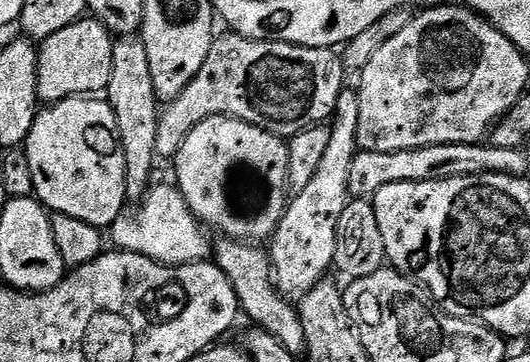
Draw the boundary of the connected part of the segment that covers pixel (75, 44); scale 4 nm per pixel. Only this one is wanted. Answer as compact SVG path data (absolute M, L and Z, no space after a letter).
M94 17L78 19L69 29L53 33L38 44L37 93L44 104L60 103L63 99L95 97L106 92L109 73L113 73L113 36L107 26Z

